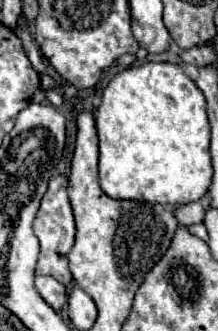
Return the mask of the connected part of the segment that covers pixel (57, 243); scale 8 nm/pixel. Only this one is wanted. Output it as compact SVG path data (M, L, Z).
M56 175L50 179L48 191L42 197L42 205L40 205L36 221L34 221L34 233L40 241L40 257L38 257L36 273L38 275L52 275L64 285L72 283L72 273L68 269L68 253L74 245L74 233L76 233L74 215L72 215L70 201L66 195L66 185L68 185L68 179L64 175Z

